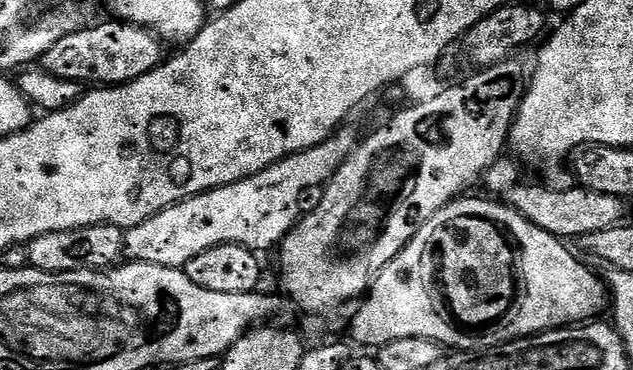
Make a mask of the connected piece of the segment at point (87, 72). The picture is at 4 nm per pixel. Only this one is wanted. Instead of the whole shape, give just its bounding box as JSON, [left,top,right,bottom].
[40,20,164,87]

